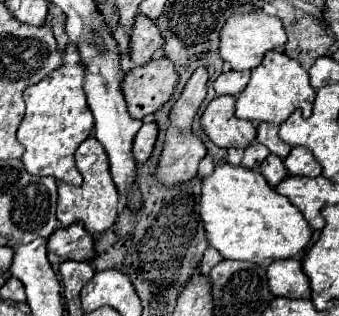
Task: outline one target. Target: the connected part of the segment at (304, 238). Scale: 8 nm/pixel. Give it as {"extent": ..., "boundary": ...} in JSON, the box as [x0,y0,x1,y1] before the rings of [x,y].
{"extent":[200,162,310,264],"boundary":[[[226,162],[218,164],[214,174],[204,178],[200,216],[206,224],[210,246],[216,248],[222,258],[262,264],[266,260],[302,258],[310,248],[310,224],[288,198],[264,182],[258,170],[230,166]]]}

